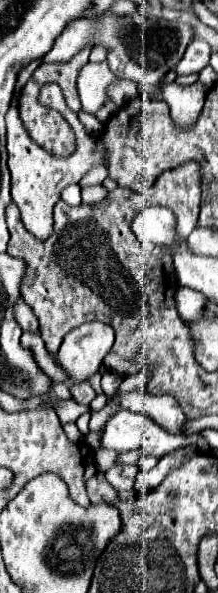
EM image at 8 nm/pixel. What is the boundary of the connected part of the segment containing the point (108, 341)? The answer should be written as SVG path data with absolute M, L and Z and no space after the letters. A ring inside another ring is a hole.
M103 322L81 324L65 336L55 356L57 362L69 372L71 382L83 382L99 370L103 358L113 346L113 340L113 328Z

